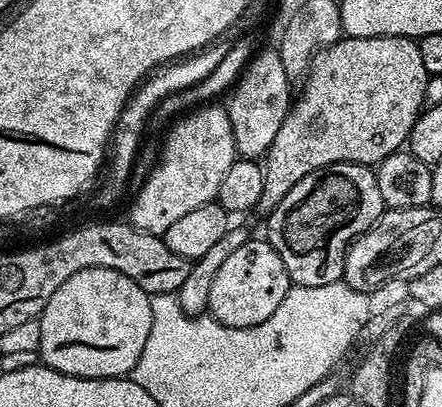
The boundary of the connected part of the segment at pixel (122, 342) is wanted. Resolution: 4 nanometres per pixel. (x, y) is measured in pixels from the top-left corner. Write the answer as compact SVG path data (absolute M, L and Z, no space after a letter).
M109 268L78 270L78 274L70 274L70 278L66 278L66 282L58 286L58 290L54 290L50 302L46 302L38 317L41 328L39 359L47 367L62 374L87 380L127 377L142 354L142 346L146 346L146 338L150 338L151 317L152 302L149 293L142 291L130 278L126 278L126 274L118 274L118 270Z

